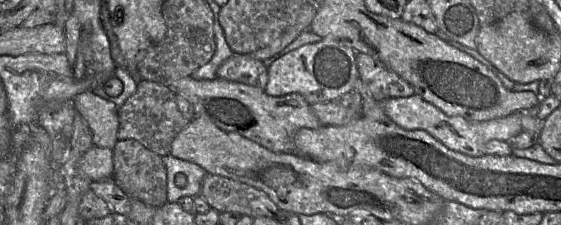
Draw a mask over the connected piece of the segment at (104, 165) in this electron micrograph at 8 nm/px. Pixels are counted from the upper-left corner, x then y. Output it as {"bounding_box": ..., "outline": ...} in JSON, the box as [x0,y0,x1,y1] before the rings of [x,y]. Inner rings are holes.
{"bounding_box":[78,145,113,183],"outline":[[[93,145],[79,159],[78,168],[92,183],[113,178],[113,150]]]}

